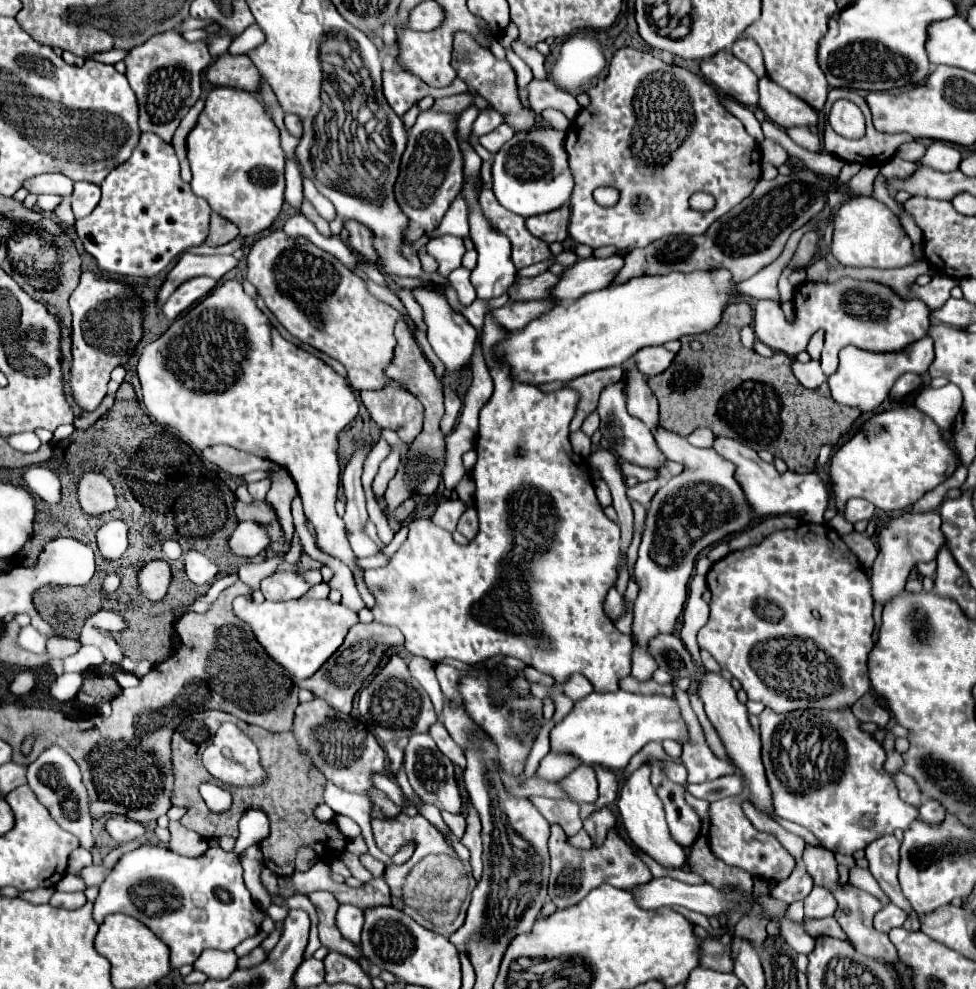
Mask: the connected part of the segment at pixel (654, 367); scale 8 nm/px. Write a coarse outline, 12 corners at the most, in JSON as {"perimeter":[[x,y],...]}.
{"perimeter":[[665,346],[641,348],[633,354],[645,376],[665,372],[675,354]]}

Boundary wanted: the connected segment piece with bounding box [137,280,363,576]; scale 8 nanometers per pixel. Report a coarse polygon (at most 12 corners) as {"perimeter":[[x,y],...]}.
{"perimeter":[[219,284],[139,356],[145,410],[195,452],[285,468],[317,548],[357,398]]}

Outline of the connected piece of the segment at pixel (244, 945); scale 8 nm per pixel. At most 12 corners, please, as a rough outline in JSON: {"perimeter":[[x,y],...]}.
{"perimeter":[[262,930],[257,936],[247,938],[234,952],[238,957],[250,953],[268,937]]}

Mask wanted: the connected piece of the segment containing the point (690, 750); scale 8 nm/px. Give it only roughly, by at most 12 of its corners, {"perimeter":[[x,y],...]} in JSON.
{"perimeter":[[675,686],[691,742],[681,762],[687,784],[709,782],[733,768],[707,746],[703,728],[691,710],[687,692]]}

